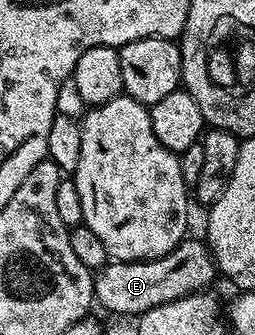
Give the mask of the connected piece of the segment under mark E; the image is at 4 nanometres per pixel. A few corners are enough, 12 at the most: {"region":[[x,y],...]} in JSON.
{"region":[[200,237],[167,256],[110,260],[93,296],[140,316],[210,289],[217,264]]}

